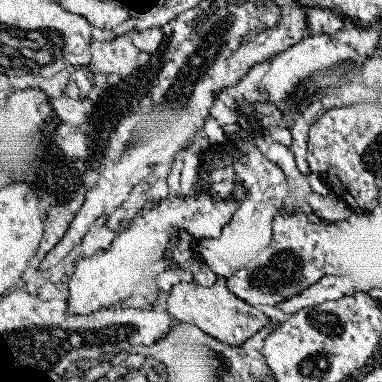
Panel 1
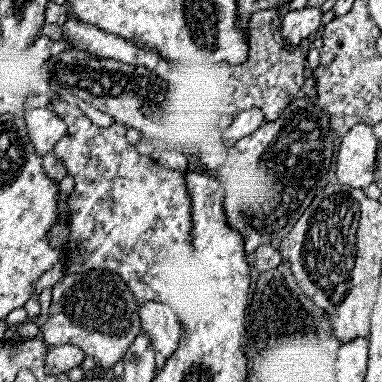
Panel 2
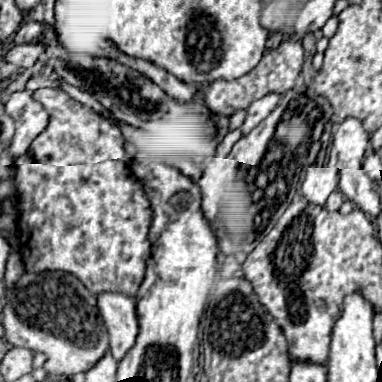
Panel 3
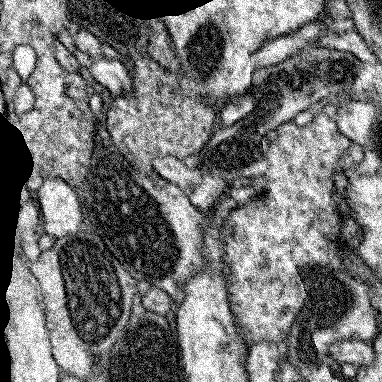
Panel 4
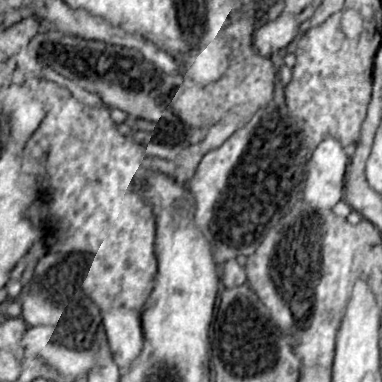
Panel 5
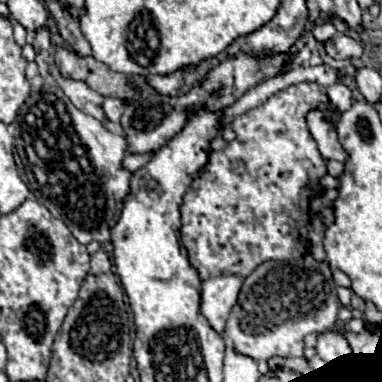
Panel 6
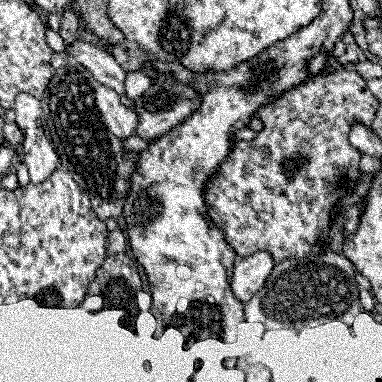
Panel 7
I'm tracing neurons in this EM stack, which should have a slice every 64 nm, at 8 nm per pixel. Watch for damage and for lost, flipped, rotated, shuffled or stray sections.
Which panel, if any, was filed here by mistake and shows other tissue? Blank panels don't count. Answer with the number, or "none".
1

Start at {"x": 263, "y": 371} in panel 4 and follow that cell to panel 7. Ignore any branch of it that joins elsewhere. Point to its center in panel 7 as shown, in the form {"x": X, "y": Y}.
{"x": 250, "y": 275}

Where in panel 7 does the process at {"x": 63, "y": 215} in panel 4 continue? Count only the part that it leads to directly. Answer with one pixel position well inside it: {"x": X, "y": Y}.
{"x": 41, "y": 157}

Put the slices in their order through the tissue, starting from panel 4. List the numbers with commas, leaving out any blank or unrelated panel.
4, 2, 5, 3, 6, 7

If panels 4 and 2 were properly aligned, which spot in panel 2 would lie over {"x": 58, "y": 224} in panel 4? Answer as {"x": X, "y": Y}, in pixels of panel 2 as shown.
{"x": 359, "y": 174}

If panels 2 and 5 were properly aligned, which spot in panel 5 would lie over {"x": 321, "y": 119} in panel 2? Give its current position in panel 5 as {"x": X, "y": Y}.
{"x": 290, "y": 135}

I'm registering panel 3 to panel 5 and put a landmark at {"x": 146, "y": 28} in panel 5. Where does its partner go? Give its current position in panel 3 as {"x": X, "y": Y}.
{"x": 153, "y": 47}

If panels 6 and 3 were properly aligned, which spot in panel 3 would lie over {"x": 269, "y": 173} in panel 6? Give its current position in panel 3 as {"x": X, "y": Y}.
{"x": 56, "y": 175}

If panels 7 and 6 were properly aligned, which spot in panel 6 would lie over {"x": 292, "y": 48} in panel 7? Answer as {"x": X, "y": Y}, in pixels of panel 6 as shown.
{"x": 256, "y": 50}

